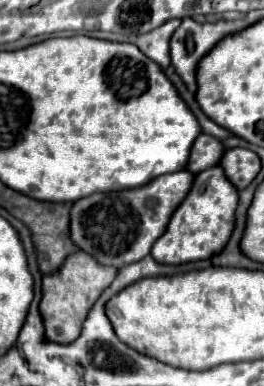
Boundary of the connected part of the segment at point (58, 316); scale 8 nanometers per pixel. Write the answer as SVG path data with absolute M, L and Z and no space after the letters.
M75 252L71 254L57 274L43 278L43 298L39 304L39 312L43 316L45 324L45 336L59 344L75 342L81 334L81 326L85 322L85 314L93 308L93 302L103 294L105 288L111 286L113 278L117 276L117 268L101 266L99 262L93 262L89 254Z

